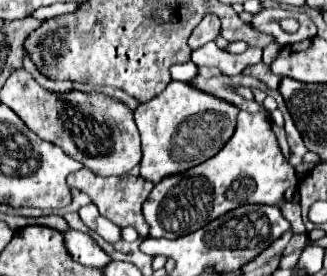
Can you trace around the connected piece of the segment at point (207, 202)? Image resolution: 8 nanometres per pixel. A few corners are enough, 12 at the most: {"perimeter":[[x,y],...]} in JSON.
{"perimeter":[[240,111],[216,157],[144,203],[150,237],[178,239],[238,205],[280,205],[306,233],[270,113]]}

